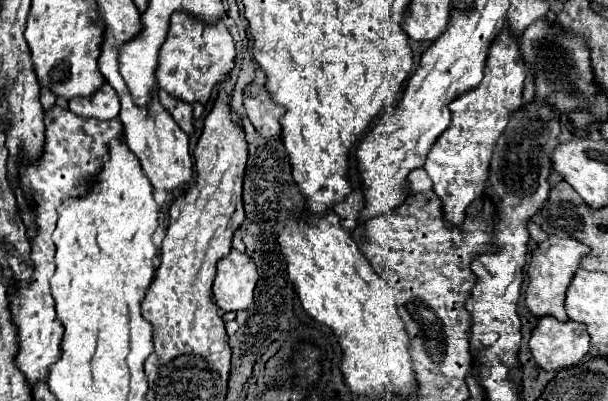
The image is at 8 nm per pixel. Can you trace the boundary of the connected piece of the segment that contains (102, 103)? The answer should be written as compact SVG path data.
M106 82L96 96L90 96L88 100L70 100L70 110L76 116L82 118L96 118L96 120L112 120L118 116L120 100L116 90Z

